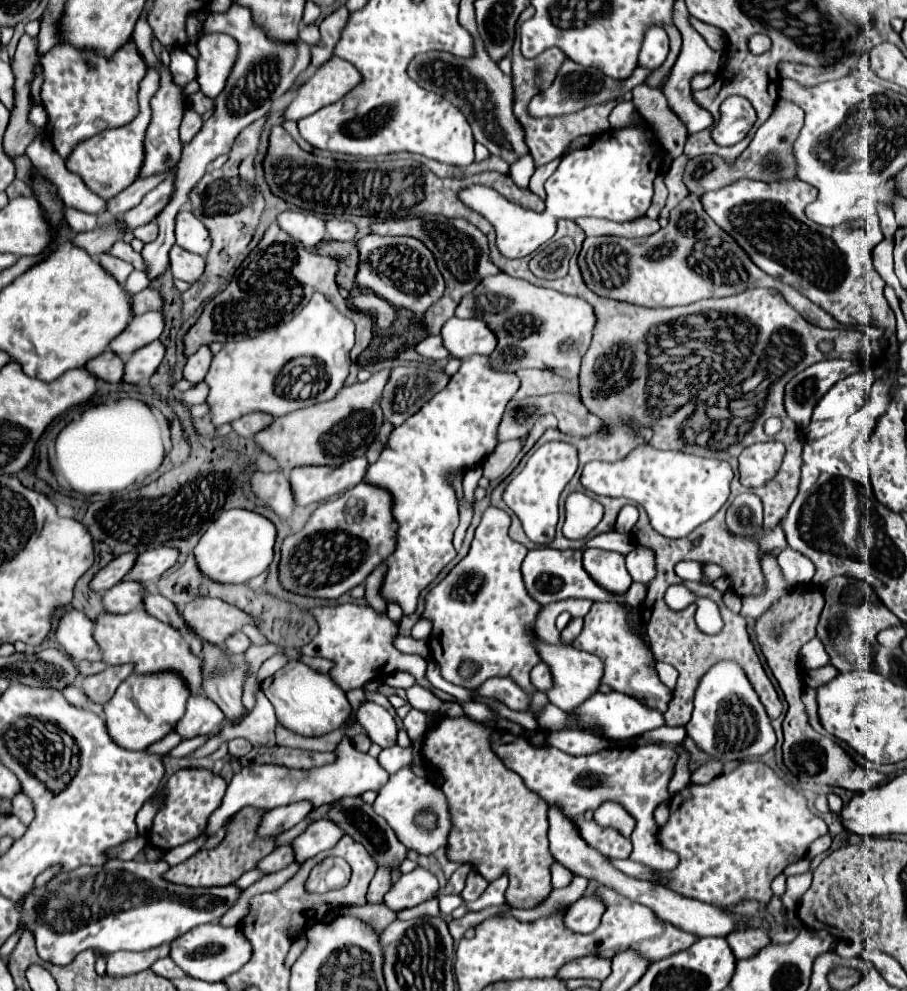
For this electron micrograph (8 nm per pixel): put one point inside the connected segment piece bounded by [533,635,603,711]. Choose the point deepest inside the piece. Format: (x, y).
(576, 675)

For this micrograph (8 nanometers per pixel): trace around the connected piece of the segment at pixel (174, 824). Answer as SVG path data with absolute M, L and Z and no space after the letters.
M179 769L173 773L165 787L157 791L157 797L163 797L163 805L159 807L153 825L145 835L147 843L155 849L169 851L207 833L209 817L215 809L219 809L219 801L223 801L225 789L227 783L211 769Z

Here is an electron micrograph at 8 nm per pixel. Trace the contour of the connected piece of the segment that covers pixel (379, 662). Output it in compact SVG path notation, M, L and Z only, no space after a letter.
M345 603L345 605L331 605L331 607L313 607L309 613L315 617L317 625L321 627L321 653L323 655L335 655L337 657L325 657L335 663L333 671L329 673L335 683L345 689L357 689L363 687L367 681L385 681L389 675L397 671L407 671L417 679L417 685L429 689L443 701L455 703L453 697L447 697L439 689L435 689L423 673L427 671L427 661L421 655L405 655L399 649L395 649L393 641L399 635L397 625L387 617L375 613L367 605L355 605L355 603Z

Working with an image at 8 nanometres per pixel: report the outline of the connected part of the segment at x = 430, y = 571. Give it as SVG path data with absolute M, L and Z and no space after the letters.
M475 354L465 359L459 371L449 379L447 387L439 391L423 409L409 417L403 425L395 427L381 451L381 457L367 467L363 477L365 483L387 489L393 499L393 517L397 521L397 545L395 551L387 557L385 577L381 585L381 597L385 603L397 603L403 609L403 615L411 615L417 609L421 591L441 573L441 569L457 555L453 549L453 531L459 525L457 515L457 497L455 491L447 485L445 475L449 471L463 471L471 465L483 461L497 445L497 427L505 405L513 399L519 389L519 377L516 373L494 370L487 356Z

